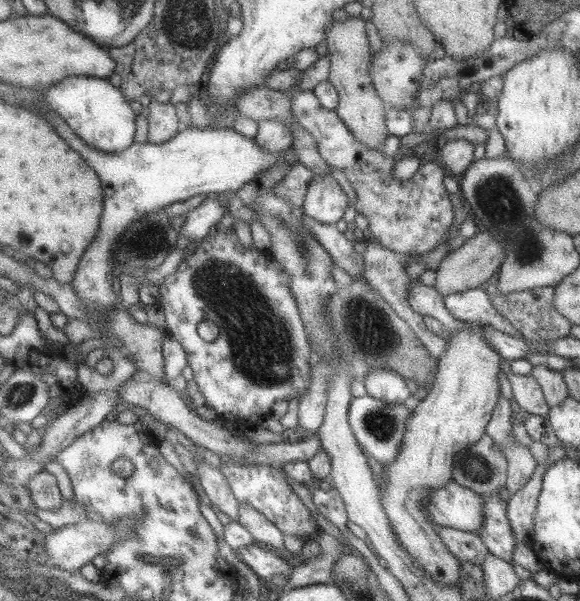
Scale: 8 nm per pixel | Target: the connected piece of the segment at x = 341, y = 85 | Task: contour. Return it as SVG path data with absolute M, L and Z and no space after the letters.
M353 16L343 22L332 20L324 39L330 59L328 80L338 93L338 104L334 110L341 123L347 127L359 143L372 150L378 149L388 136L384 118L386 107L379 94L374 90L370 78L371 56L364 21L361 17Z

